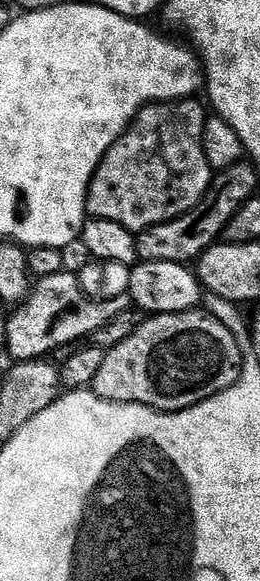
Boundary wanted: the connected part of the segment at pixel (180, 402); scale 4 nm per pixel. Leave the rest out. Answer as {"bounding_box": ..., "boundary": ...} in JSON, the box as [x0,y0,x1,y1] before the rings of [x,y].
{"bounding_box":[92,310,243,412],"boundary":[[[202,310],[163,312],[146,318],[131,336],[107,351],[92,390],[101,400],[179,412],[231,388],[240,378],[243,359],[237,338]]]}

